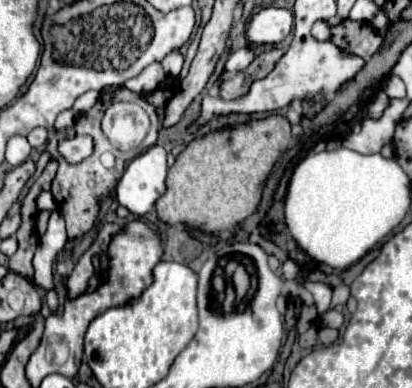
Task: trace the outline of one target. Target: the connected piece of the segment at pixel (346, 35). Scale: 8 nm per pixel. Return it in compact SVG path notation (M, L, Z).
M344 19L340 25L332 27L332 41L354 55L370 59L384 43L384 37L364 21Z

